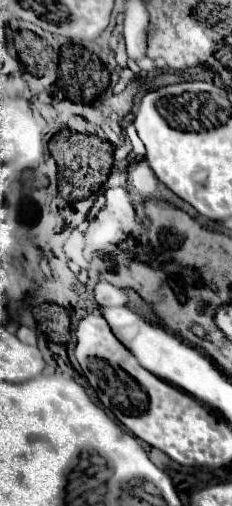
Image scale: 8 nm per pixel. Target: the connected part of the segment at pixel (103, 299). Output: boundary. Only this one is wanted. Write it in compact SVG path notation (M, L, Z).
M107 281L97 283L97 287L95 287L95 299L103 307L107 307L107 305L119 305L119 307L123 307L129 301L127 289L119 289L119 287L115 287L115 285L107 283Z

